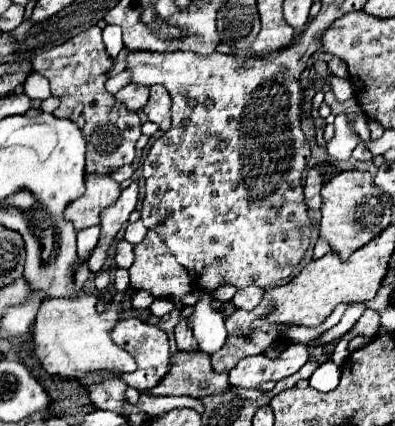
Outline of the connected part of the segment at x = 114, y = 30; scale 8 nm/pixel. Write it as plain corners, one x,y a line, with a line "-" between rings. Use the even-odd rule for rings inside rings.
106,25
102,33
104,33
104,45
106,45
108,55
110,55
110,57
116,57
116,55
124,49
120,27
118,27
118,25

